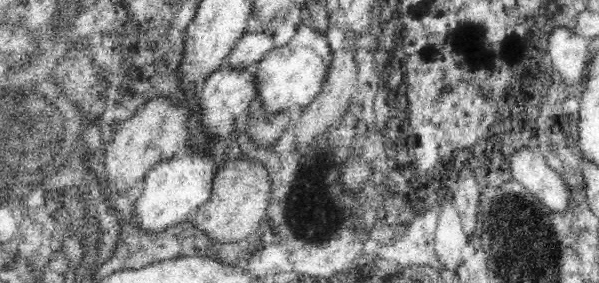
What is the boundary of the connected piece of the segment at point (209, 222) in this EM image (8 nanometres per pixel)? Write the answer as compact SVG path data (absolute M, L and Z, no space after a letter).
M243 158L221 165L215 175L210 198L192 216L193 225L219 243L241 242L255 232L267 212L271 196L272 182L266 166L262 158Z

